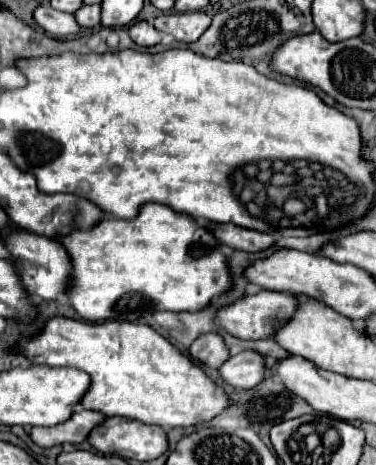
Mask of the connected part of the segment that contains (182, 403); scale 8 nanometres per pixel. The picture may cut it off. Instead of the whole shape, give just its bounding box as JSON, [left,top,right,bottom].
[19,318,229,430]

